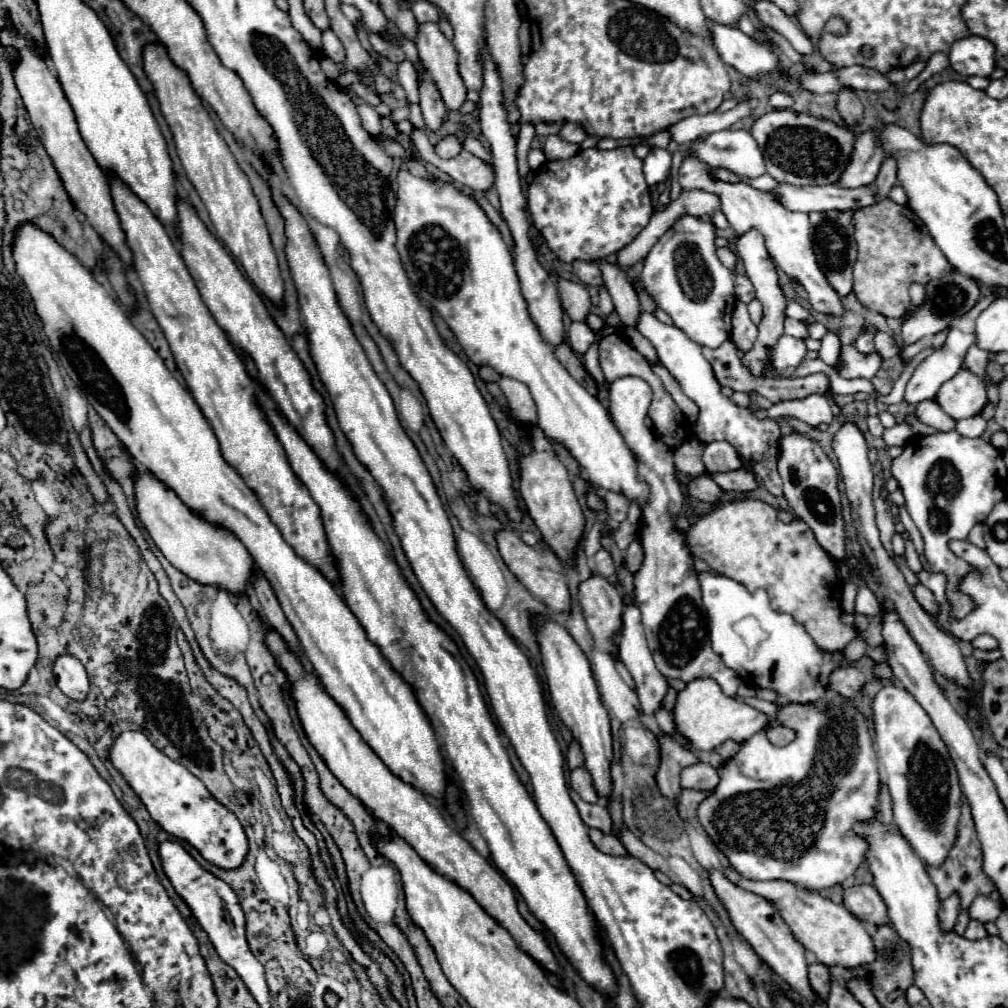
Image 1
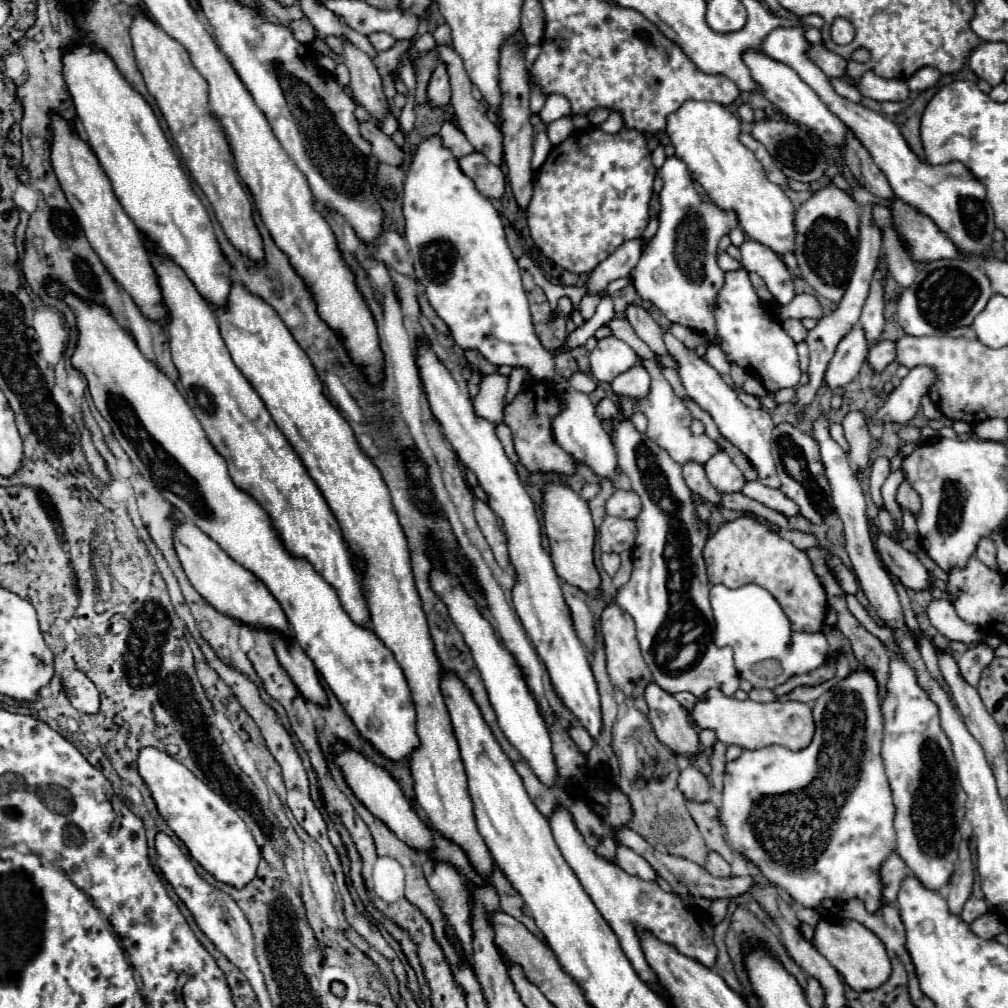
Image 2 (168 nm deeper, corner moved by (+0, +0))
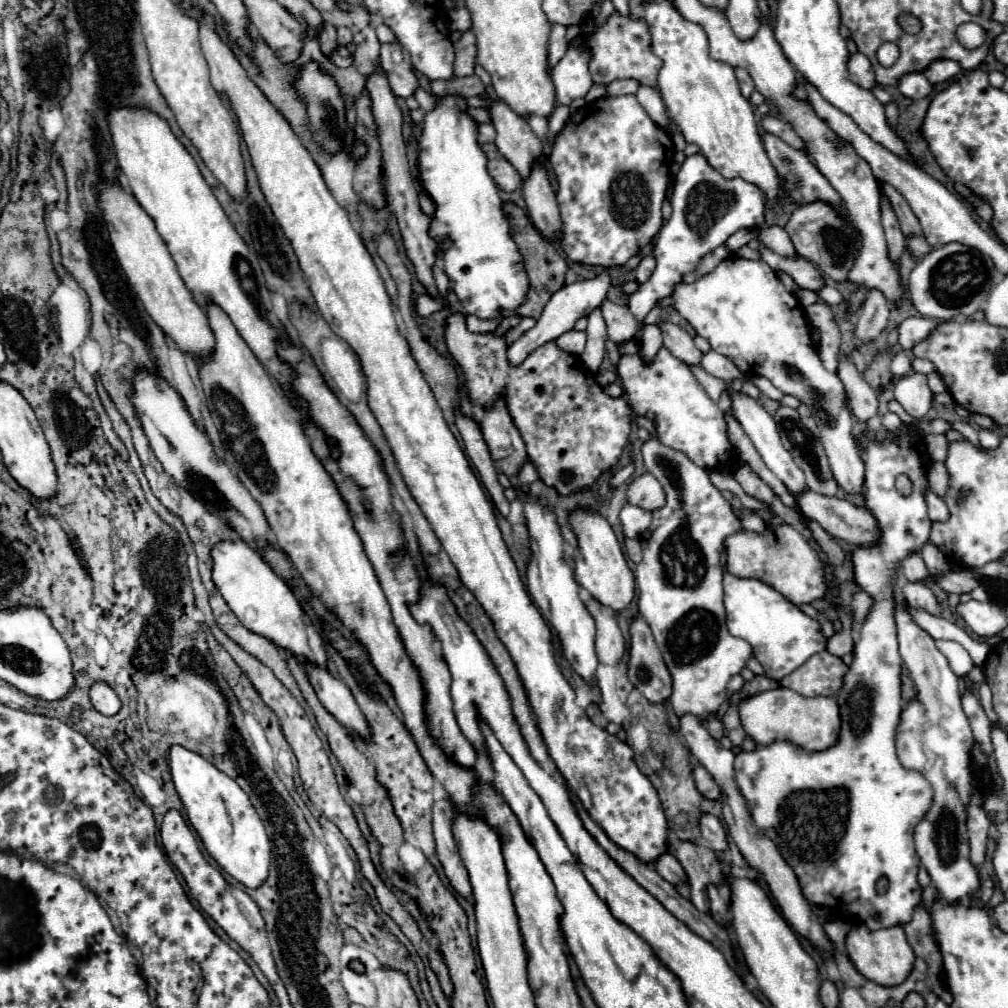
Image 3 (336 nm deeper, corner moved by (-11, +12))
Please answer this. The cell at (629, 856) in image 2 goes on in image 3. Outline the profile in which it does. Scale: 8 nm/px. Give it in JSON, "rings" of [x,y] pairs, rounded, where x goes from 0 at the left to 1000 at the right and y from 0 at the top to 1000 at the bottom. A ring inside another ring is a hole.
{"rings":[[[657,846],[647,858],[651,860],[651,864],[655,864],[655,868],[657,868],[659,872],[663,872],[663,876],[667,876],[667,878],[671,878],[671,876],[681,876],[679,862],[677,862],[675,856],[671,856],[669,848]]]}

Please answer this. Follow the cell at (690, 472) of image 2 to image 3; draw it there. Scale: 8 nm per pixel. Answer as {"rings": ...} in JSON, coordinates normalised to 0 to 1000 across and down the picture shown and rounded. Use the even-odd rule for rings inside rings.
{"rings":[[[736,505],[734,511],[732,511],[732,515],[734,515],[734,519],[736,519],[736,523],[738,523],[740,527],[752,527],[752,529],[754,529],[754,527],[760,523],[760,519],[752,513],[752,509],[742,507],[742,505]]]}

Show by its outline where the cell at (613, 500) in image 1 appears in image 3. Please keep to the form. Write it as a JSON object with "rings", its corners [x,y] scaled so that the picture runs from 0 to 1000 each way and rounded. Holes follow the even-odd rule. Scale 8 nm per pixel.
{"rings":[[[639,469],[639,471],[631,473],[623,481],[621,495],[623,495],[625,501],[637,503],[641,507],[649,507],[649,505],[653,505],[653,503],[657,503],[661,499],[661,491],[659,491],[655,479],[645,469]]]}

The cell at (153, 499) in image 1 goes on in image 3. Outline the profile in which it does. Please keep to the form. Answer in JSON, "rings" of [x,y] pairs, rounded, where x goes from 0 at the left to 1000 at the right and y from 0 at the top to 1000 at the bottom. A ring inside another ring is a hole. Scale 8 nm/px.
{"rings":[[[228,535],[214,539],[208,551],[210,576],[244,624],[272,636],[280,644],[302,650],[302,654],[313,660],[325,660],[317,626],[312,622],[310,614],[304,610],[286,580],[260,557],[260,553],[252,545],[248,545],[240,535]]]}

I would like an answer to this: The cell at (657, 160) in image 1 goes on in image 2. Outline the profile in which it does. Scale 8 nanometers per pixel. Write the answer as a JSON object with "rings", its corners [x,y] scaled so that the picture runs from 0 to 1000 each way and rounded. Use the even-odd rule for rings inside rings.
{"rings":[[[664,156],[652,174],[658,178],[654,227],[628,267],[628,283],[632,293],[646,299],[666,320],[693,328],[705,340],[711,340],[707,301],[717,281],[717,269],[711,263],[711,241],[733,223],[731,211],[697,199],[688,186],[684,168],[672,156]]]}

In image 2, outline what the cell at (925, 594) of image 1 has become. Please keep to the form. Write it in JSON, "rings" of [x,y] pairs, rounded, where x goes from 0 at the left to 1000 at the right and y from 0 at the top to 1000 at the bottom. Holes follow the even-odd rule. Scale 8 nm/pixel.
{"rings":[[[939,594],[924,596],[920,602],[920,610],[924,614],[924,620],[943,636],[953,636],[961,640],[961,638],[971,638],[977,632],[977,626],[971,620],[963,620],[953,614],[945,598],[941,598]]]}

